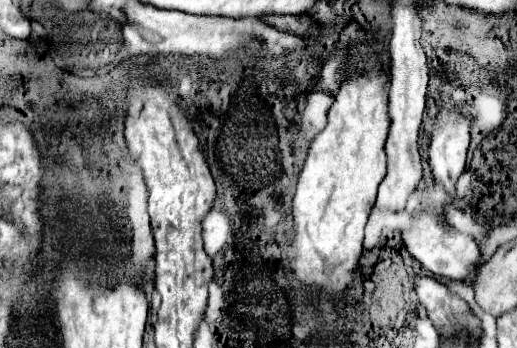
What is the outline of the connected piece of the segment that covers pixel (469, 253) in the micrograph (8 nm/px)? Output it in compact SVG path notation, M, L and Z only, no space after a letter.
M420 213L412 221L412 233L404 241L406 249L410 251L412 257L416 257L424 269L430 269L436 275L442 275L446 279L466 279L482 261L480 249L476 241L454 227L444 225L438 217L430 217L426 213Z

